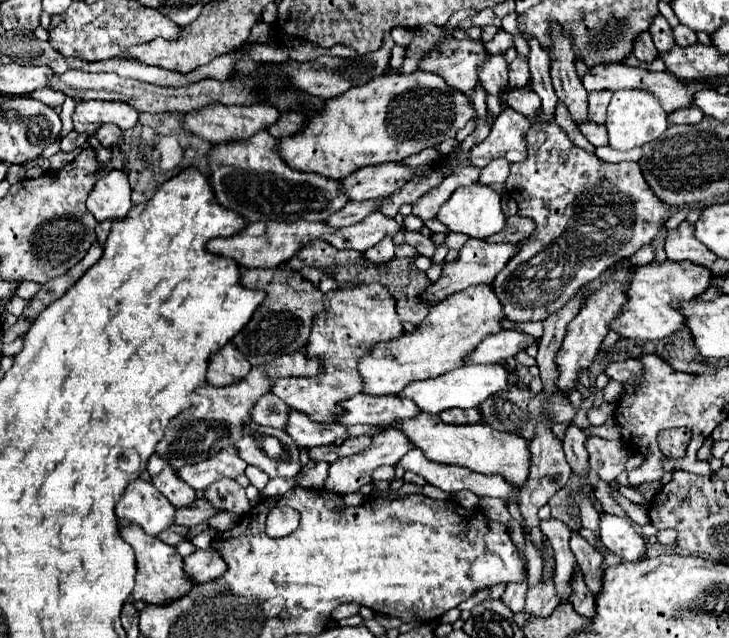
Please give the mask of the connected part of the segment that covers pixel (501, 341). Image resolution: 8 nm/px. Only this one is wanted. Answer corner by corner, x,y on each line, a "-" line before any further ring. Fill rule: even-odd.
502,330
496,336
488,336
488,340
484,340
484,344
480,344
480,348
472,352
472,356
468,356
468,364
506,362
518,352
526,350
530,344
540,344
540,338
516,330

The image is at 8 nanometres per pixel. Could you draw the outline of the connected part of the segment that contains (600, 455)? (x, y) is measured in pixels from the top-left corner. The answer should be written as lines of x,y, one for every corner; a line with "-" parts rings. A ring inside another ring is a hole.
588,438
586,448
590,454
590,468
598,472
602,480
616,480
616,476
624,470
624,464
630,456
630,450
622,440
604,440
604,438

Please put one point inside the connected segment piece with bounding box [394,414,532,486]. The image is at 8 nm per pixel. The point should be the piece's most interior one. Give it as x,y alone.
479,447

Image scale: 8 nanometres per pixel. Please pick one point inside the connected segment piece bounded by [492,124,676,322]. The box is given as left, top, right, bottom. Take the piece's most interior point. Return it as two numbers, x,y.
589,214

